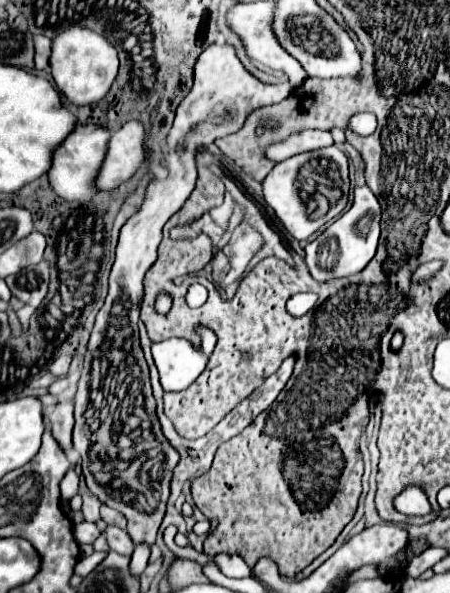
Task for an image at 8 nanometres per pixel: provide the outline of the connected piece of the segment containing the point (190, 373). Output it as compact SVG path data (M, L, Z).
M177 337L153 343L151 351L165 391L187 389L201 375L209 359L205 349L199 351L189 341Z

